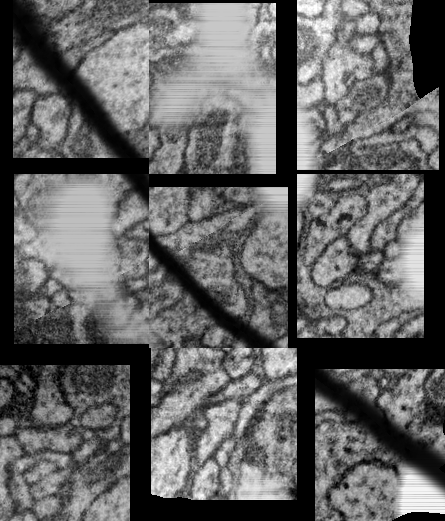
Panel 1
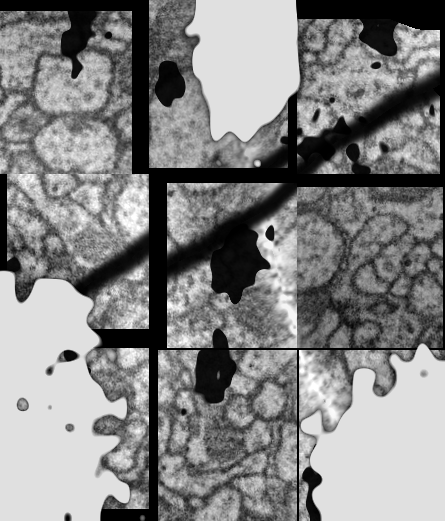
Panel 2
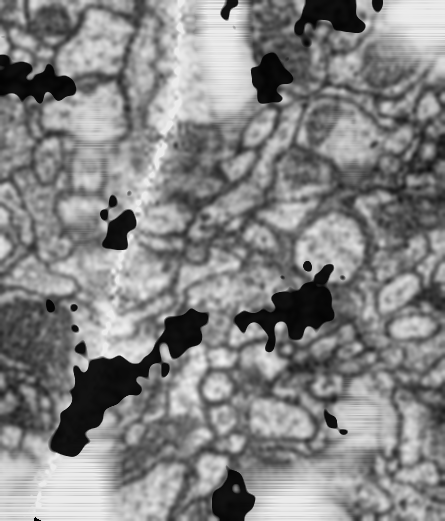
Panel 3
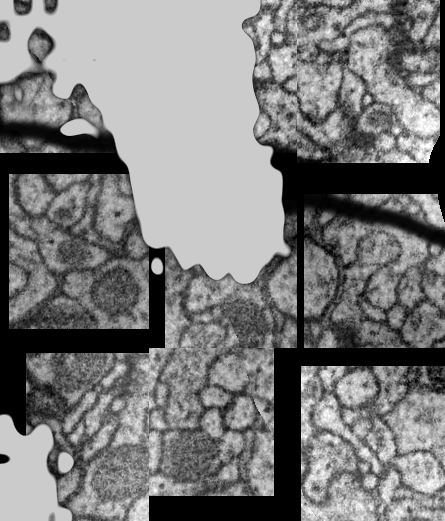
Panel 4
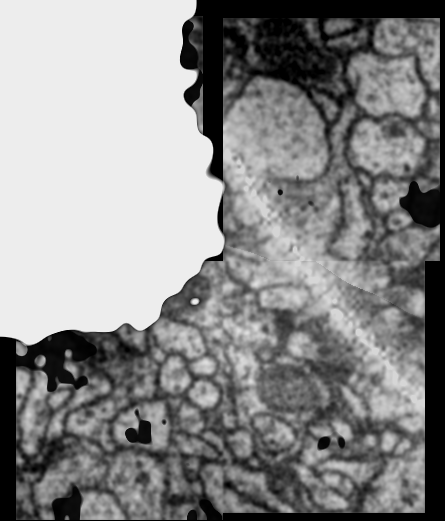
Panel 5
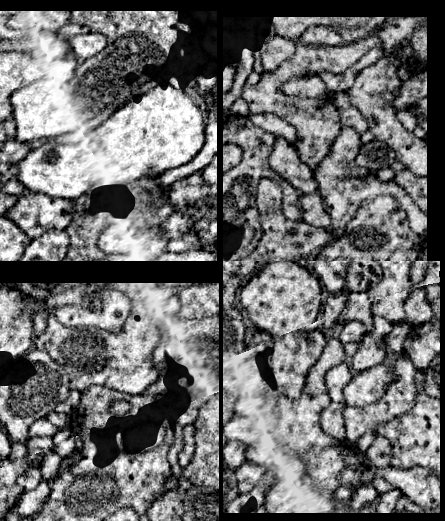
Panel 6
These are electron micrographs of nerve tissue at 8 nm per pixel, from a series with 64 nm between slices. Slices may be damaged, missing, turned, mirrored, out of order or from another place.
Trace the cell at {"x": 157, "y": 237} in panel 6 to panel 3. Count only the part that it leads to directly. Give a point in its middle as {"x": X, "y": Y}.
{"x": 235, "y": 169}

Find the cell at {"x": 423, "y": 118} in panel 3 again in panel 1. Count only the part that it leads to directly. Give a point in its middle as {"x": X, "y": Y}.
{"x": 342, "y": 58}

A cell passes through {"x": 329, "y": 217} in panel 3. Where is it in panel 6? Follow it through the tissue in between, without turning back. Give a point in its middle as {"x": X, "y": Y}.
{"x": 284, "y": 301}

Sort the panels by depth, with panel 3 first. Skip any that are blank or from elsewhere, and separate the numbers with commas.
3, 1, 5, 2, 4, 6

